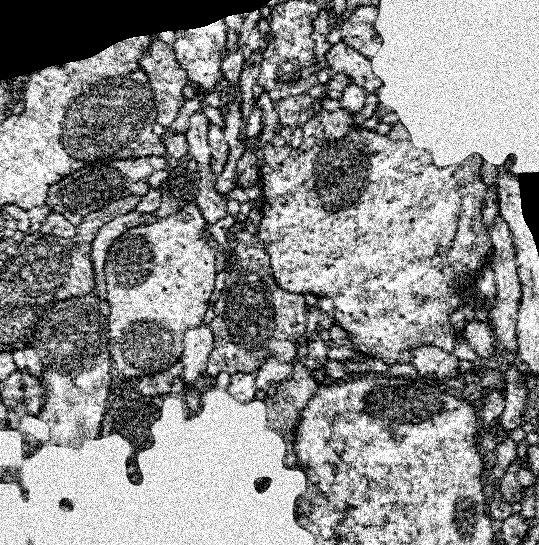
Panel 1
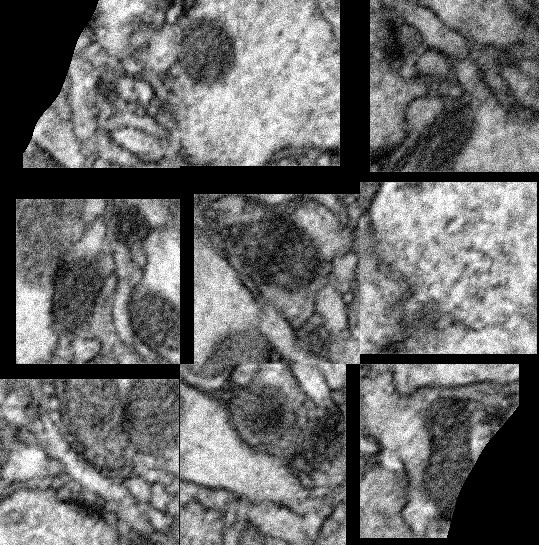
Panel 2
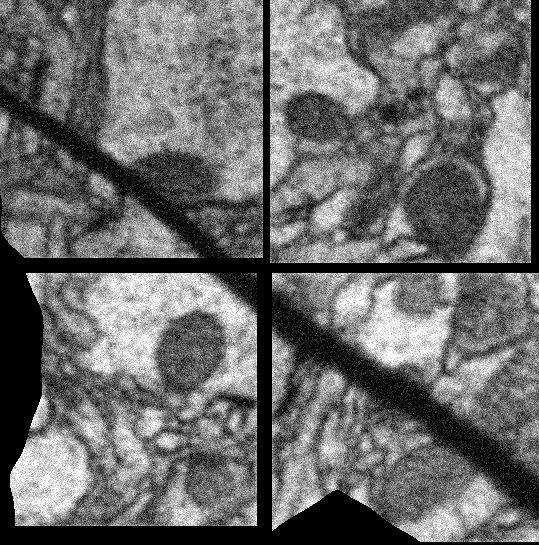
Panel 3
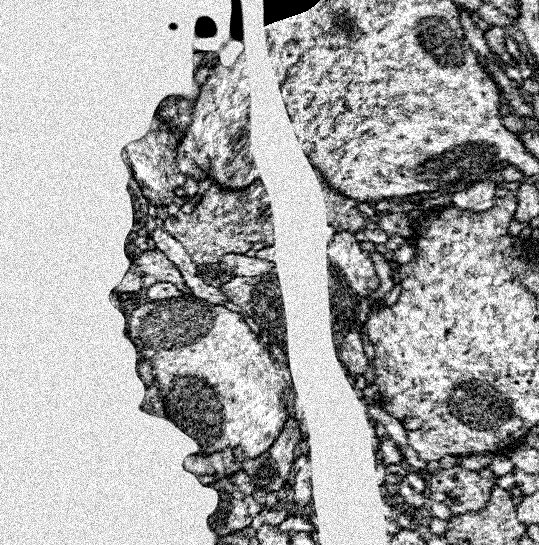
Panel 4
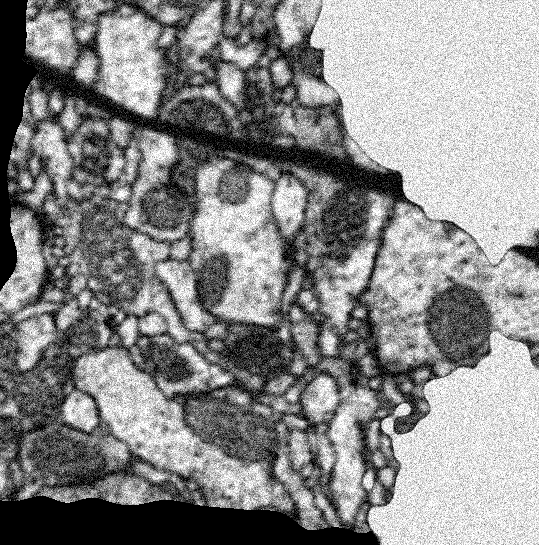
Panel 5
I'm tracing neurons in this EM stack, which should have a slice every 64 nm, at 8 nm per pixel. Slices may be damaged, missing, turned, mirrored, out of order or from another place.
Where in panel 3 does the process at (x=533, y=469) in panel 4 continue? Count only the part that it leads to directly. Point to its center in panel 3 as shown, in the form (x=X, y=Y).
(x=152, y=419)

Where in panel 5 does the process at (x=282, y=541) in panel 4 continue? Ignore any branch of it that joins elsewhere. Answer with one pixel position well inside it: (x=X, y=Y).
(x=300, y=456)

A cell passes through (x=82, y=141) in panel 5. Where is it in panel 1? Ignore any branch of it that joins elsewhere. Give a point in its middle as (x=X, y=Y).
(x=11, y=390)

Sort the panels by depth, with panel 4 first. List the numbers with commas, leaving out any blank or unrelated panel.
4, 2, 1, 3, 5

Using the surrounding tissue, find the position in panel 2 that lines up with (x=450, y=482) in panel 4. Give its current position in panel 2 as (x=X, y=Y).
(x=156, y=61)

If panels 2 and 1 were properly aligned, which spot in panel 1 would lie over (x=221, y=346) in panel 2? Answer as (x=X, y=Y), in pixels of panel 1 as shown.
(x=151, y=322)

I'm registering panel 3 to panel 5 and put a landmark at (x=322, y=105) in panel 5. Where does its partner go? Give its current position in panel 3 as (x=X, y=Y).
(x=315, y=158)

